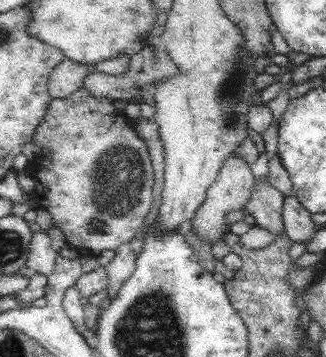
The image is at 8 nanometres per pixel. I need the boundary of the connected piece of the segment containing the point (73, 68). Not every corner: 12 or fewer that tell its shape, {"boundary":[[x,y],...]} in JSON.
{"boundary":[[65,58],[49,75],[52,99],[82,89],[94,64]]}

